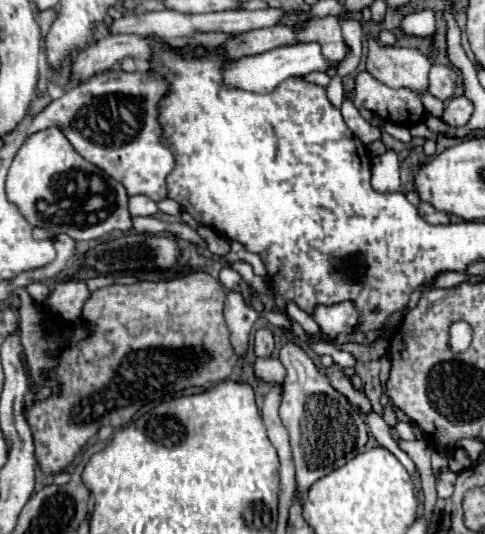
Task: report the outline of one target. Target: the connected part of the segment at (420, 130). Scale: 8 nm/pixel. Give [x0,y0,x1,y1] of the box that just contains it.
[409,122,437,141]

